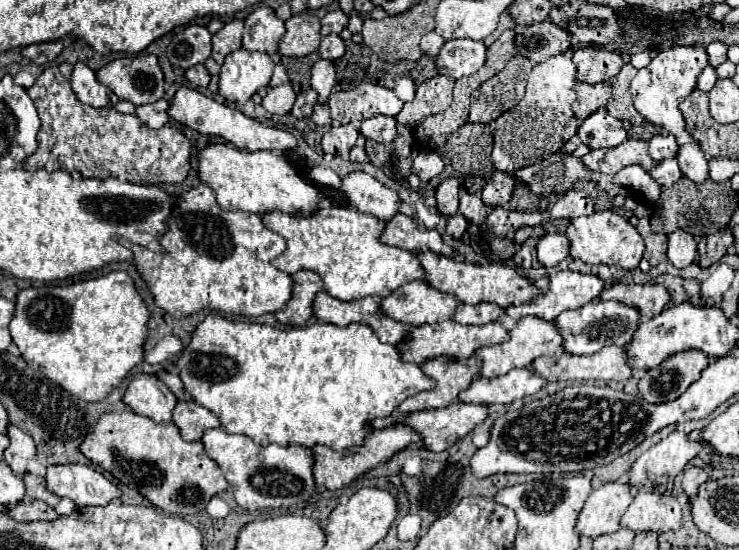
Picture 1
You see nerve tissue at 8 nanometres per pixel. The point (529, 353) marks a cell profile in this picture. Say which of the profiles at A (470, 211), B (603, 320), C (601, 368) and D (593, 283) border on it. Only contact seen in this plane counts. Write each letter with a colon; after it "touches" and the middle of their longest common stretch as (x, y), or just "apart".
A: apart
B: touches (559, 332)
C: touches (542, 356)
D: touches (532, 315)

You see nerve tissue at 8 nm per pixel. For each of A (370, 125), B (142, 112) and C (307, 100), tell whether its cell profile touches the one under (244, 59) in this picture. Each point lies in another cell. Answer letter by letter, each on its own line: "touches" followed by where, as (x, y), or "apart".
A: apart
B: apart
C: apart

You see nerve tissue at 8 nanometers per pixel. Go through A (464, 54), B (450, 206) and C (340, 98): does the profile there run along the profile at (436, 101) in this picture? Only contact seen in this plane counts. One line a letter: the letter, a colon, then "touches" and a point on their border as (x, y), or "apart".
A: touches (445, 75)
B: apart
C: touches (400, 110)

